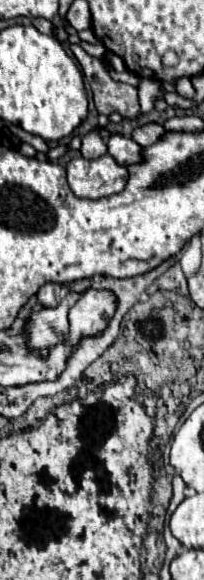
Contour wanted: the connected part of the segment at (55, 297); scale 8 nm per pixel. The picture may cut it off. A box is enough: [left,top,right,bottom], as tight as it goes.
[36,284,62,308]

